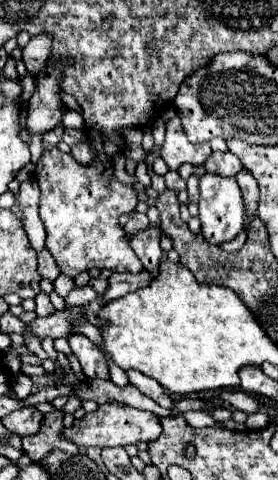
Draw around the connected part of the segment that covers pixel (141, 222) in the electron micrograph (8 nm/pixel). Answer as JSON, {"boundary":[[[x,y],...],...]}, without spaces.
{"boundary":[[[132,213],[132,219],[124,225],[128,235],[136,235],[138,231],[144,231],[148,227],[150,227],[150,221],[148,221],[148,217],[144,213]]]}

